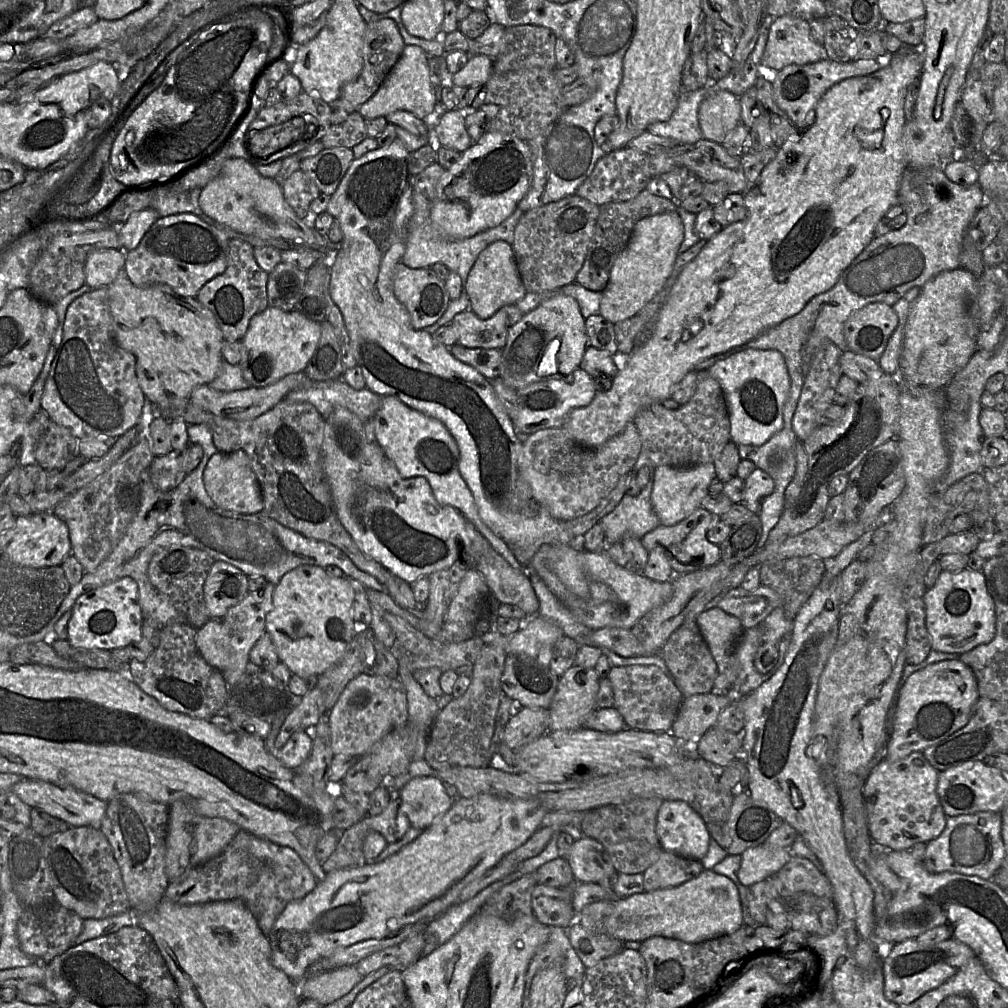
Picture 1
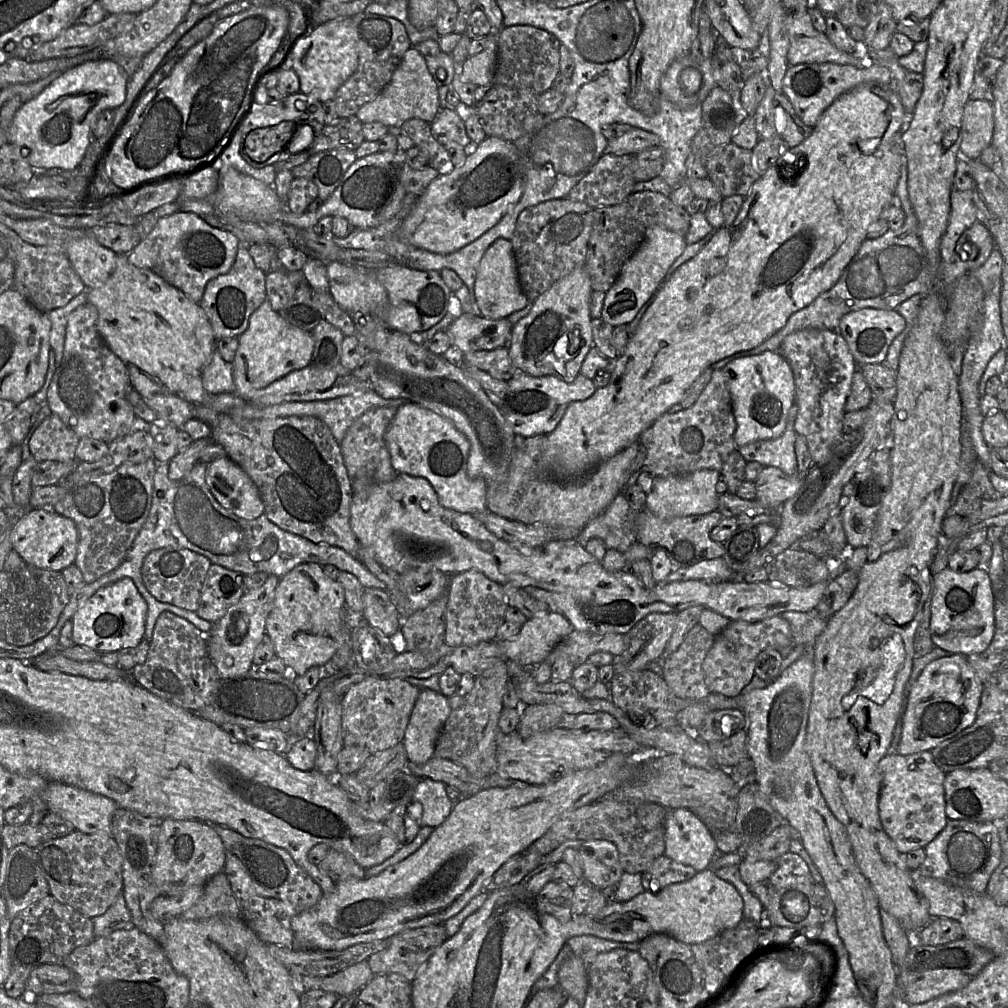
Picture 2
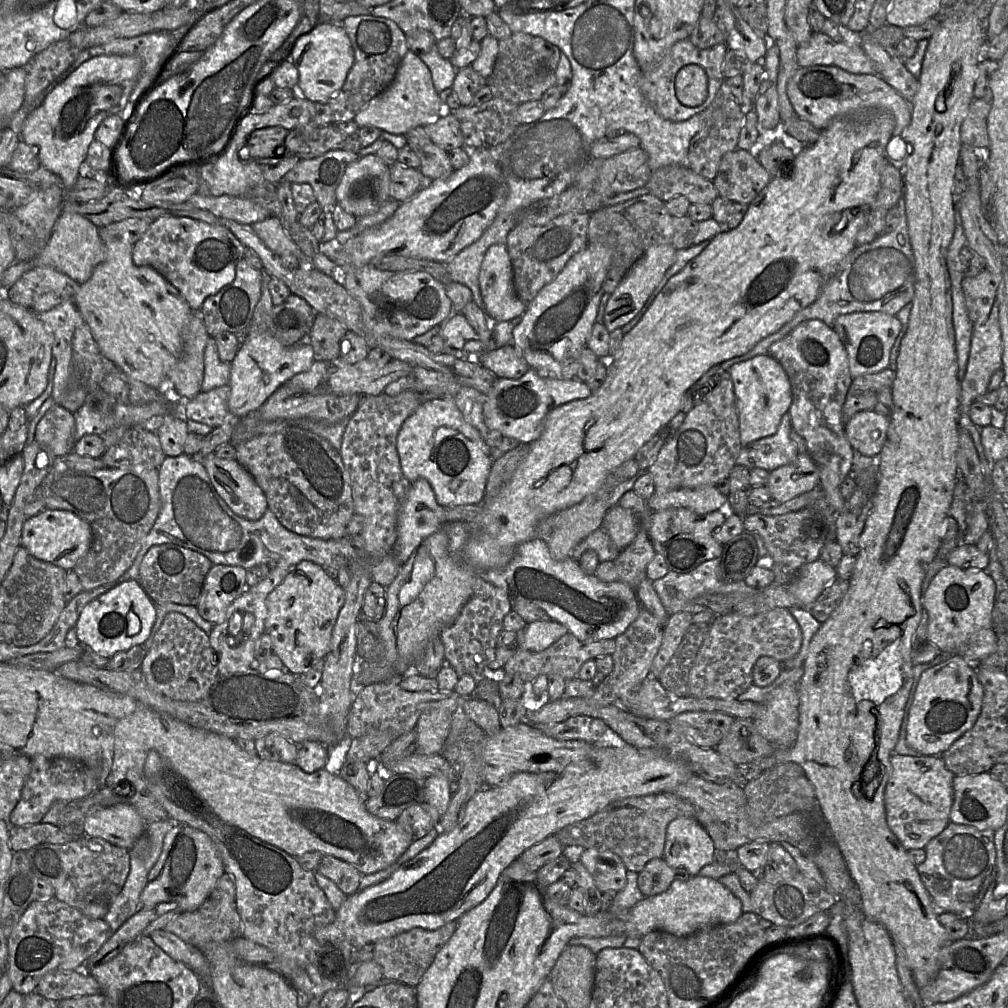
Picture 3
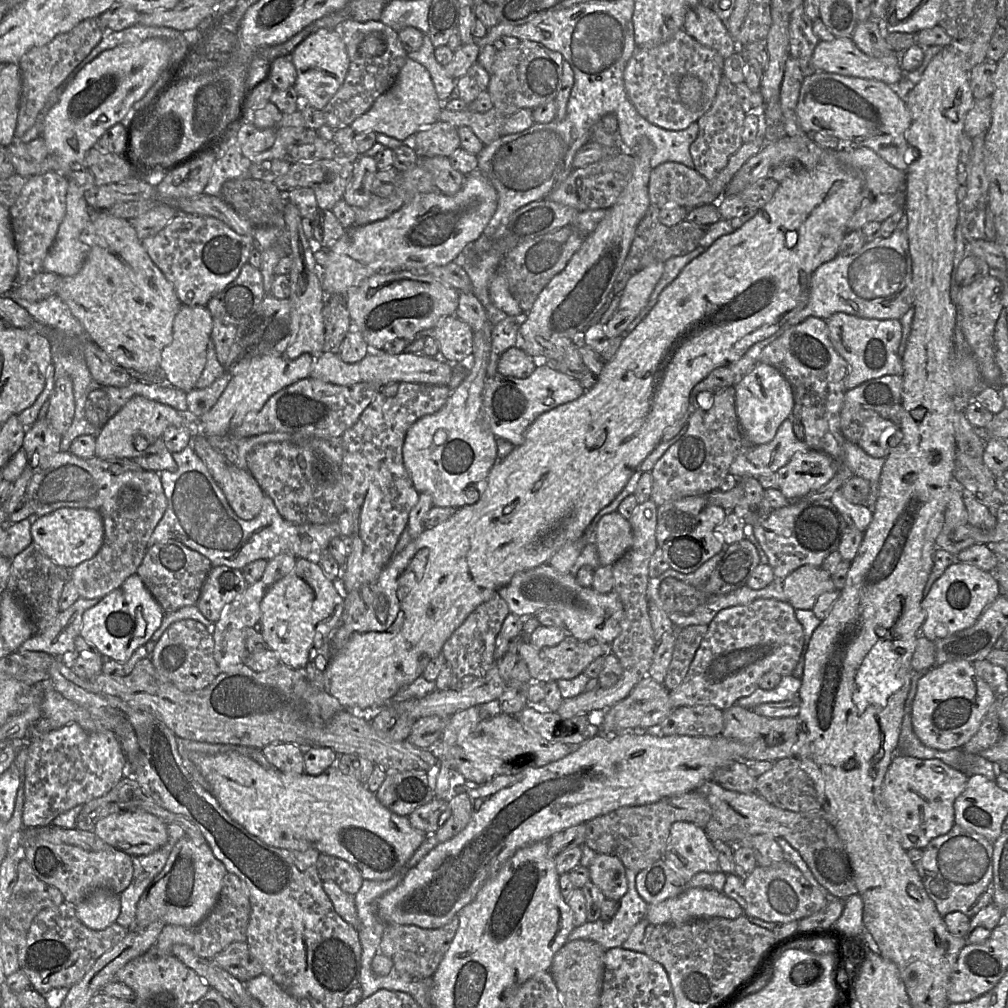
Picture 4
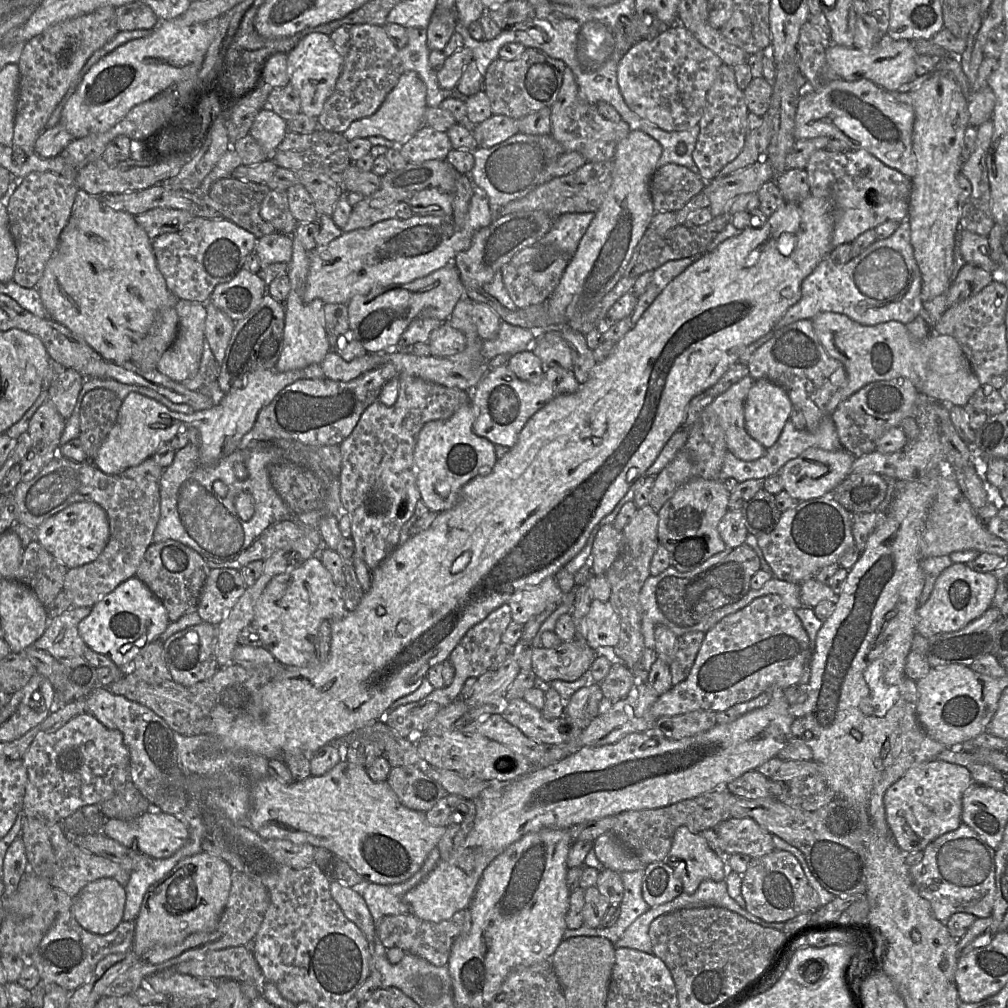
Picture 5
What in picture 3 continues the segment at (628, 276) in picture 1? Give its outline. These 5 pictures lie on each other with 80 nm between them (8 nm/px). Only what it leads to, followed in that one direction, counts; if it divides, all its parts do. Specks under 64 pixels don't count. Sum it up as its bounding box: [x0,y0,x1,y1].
[603,244,677,333]

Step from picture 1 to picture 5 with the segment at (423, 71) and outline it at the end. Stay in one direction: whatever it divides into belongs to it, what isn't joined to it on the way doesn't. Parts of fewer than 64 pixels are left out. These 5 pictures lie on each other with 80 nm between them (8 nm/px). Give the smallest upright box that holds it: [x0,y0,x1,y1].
[343,72,427,143]

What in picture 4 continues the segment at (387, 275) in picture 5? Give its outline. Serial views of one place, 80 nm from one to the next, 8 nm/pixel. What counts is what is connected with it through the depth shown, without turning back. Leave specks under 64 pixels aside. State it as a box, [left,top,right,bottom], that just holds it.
[320,170,497,300]

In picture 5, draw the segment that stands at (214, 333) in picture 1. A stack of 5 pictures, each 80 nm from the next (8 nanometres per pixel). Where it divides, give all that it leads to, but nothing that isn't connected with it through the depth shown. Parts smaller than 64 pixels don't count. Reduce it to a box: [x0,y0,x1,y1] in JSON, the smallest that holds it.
[36,195,172,364]

